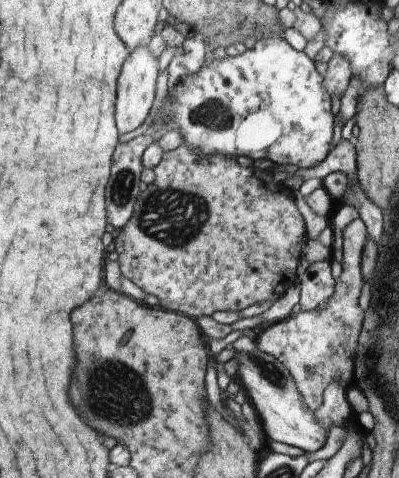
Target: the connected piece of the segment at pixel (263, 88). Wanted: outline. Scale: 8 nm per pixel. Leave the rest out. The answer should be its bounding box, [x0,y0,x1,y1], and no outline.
[154,38,332,169]

